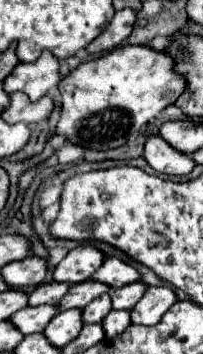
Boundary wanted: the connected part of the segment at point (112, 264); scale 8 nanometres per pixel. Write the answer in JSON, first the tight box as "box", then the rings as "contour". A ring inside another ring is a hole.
{"box":[94,257,140,289],"contour":[[[108,257],[104,261],[104,265],[94,273],[94,279],[96,281],[102,281],[102,283],[114,287],[114,289],[118,289],[122,285],[140,281],[140,273],[134,267],[130,267],[128,263],[124,263],[122,259]]]}

